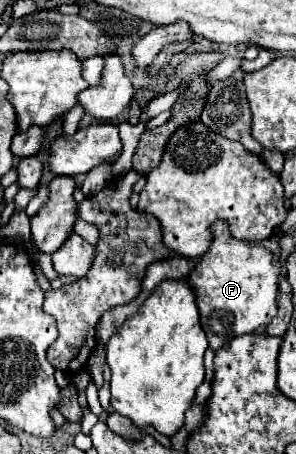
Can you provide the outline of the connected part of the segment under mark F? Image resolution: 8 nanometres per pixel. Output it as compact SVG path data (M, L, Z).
M218 220L210 226L214 234L210 250L196 262L194 270L188 276L188 286L196 294L196 306L200 310L200 324L208 338L212 350L222 348L240 334L256 332L264 328L276 314L276 296L278 296L278 252L276 242L240 242L234 240L228 232L226 222Z

